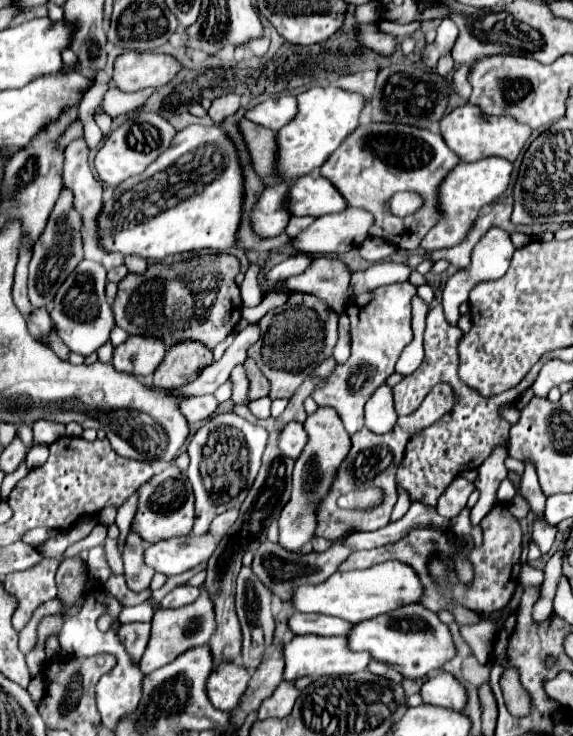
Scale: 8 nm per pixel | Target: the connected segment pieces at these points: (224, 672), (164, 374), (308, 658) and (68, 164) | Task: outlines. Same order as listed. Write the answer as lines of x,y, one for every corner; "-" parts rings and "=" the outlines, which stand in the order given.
220,664
216,670
212,670
206,692
210,702
220,710
234,710
248,690
250,674
244,668
238,668
236,664
=
182,340
170,346
154,372
152,382
156,388
184,386
192,382
208,364
212,364
212,352
202,342
=
304,634
304,636
294,636
286,646
284,646
284,680
296,680
302,676
349,676
358,672
364,672
372,660
372,654
368,652
354,652
348,646
348,638
344,636
316,636
316,634
=
84,140
72,142
68,150
64,150
64,166
60,170
62,186
74,194
74,210
82,216
82,240
100,238
98,232
98,216
102,212
102,184
92,174
88,166
88,148

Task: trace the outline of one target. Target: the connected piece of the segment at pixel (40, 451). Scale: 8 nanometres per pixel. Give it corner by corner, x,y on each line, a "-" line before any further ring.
34,446
34,448
30,448
30,452
26,456
28,470
42,466
46,462
46,458
48,458
48,446

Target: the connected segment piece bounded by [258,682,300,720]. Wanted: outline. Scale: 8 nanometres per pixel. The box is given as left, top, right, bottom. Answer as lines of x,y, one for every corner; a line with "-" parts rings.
282,682
278,690
266,698
258,708
258,720
266,720
268,716
288,716
292,712
292,706
298,698
298,690
290,682

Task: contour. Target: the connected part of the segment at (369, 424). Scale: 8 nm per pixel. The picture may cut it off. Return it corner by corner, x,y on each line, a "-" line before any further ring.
382,384
366,402
366,428
374,434
386,434
394,428
398,414
394,410
392,388

